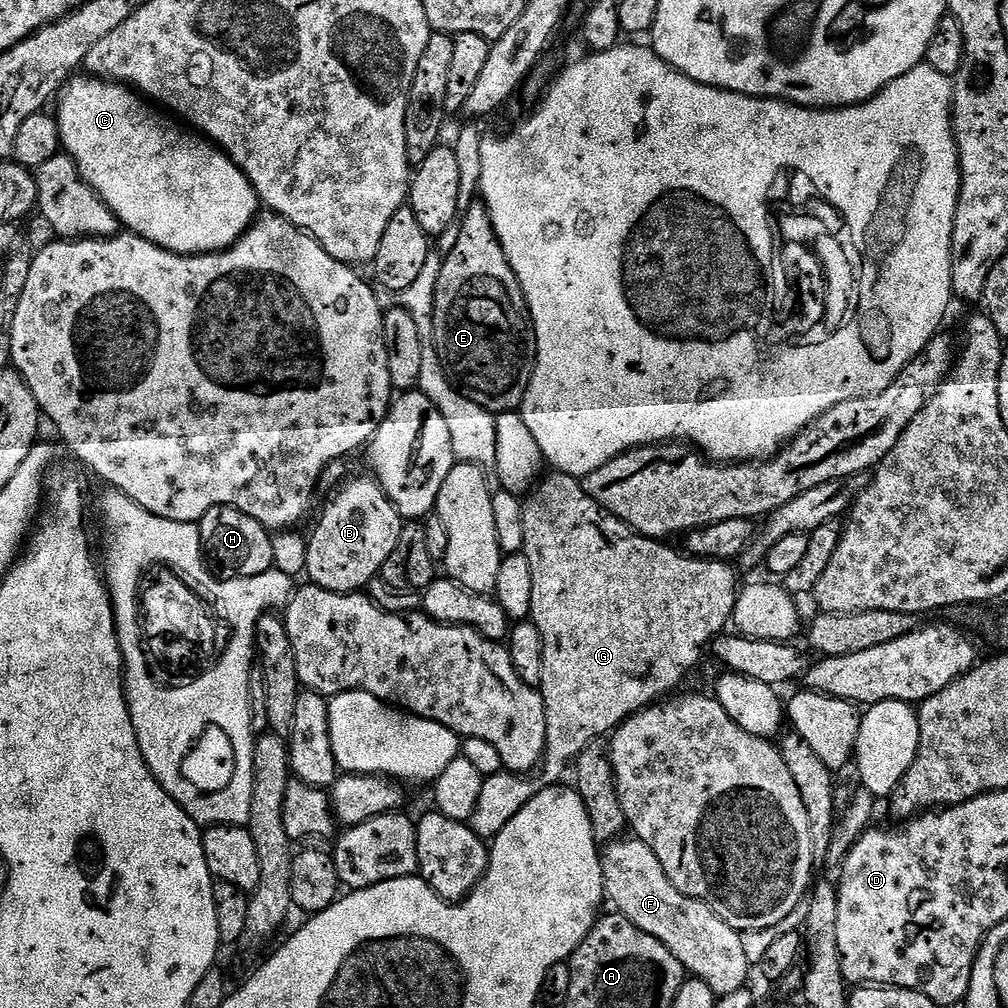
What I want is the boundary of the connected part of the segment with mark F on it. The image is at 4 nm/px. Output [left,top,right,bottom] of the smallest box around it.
[600,838,748,997]

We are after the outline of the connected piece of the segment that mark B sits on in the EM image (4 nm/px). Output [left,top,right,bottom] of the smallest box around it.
[306,475,406,592]

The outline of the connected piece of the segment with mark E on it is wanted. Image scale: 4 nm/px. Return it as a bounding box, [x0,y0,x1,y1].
[431,203,536,414]

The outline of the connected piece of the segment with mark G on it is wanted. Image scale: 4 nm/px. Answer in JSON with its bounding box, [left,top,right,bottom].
[466,471,738,842]

